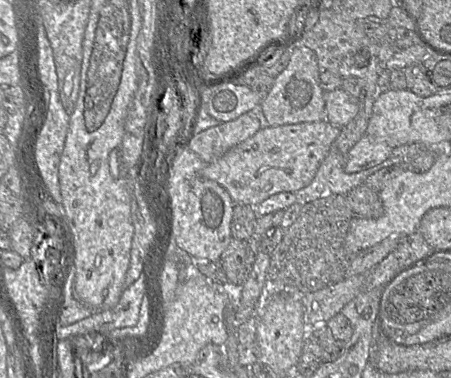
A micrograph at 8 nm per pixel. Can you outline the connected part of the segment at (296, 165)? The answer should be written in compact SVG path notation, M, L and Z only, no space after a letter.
M327 120L268 126L259 129L252 137L232 147L213 163L206 164L200 170L200 176L213 180L224 187L235 204L256 206L268 197L280 192L293 192L308 186L328 154L331 145L340 134L340 128Z

